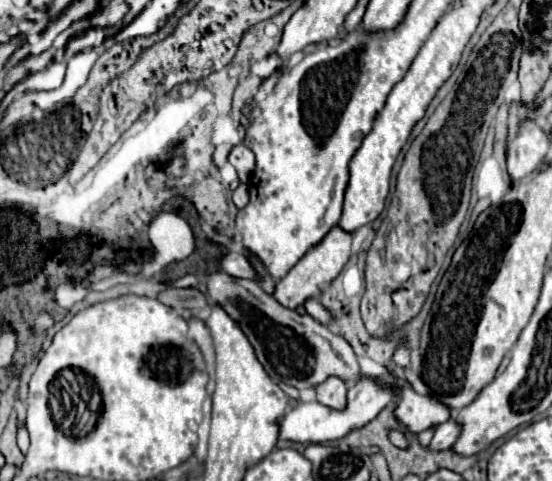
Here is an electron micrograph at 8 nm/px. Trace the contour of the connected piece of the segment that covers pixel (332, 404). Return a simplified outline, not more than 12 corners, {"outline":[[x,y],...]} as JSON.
{"outline":[[340,378],[316,386],[316,400],[346,410],[346,384]]}

